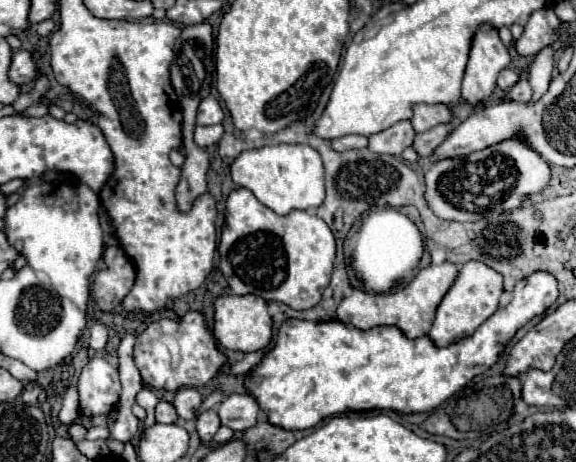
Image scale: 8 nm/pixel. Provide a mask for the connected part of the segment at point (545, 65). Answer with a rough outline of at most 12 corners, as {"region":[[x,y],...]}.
{"region":[[552,48],[540,50],[528,76],[538,100],[548,90],[552,78]]}

